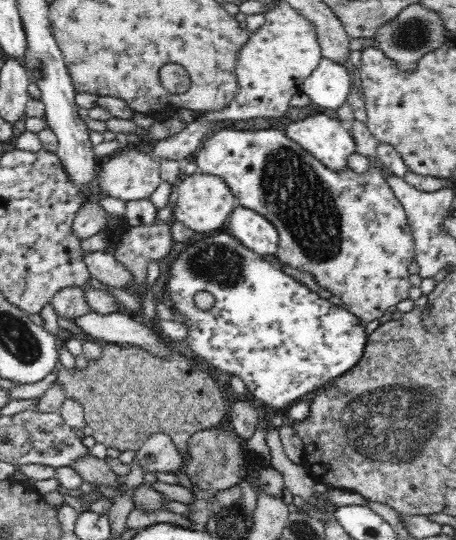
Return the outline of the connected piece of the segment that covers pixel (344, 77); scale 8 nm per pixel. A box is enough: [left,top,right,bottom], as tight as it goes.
[302,56,352,110]

